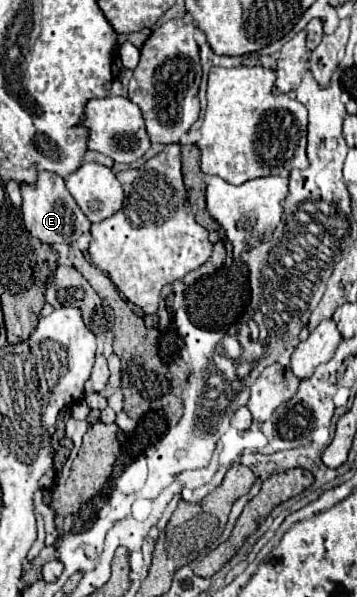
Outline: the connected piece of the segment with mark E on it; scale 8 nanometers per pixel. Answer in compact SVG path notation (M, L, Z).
M39 171L39 179L35 185L21 185L23 193L23 223L25 229L39 239L41 243L55 245L55 243L73 243L83 233L89 231L91 223L83 215L83 211L77 207L69 191L65 189L65 181L49 171Z

